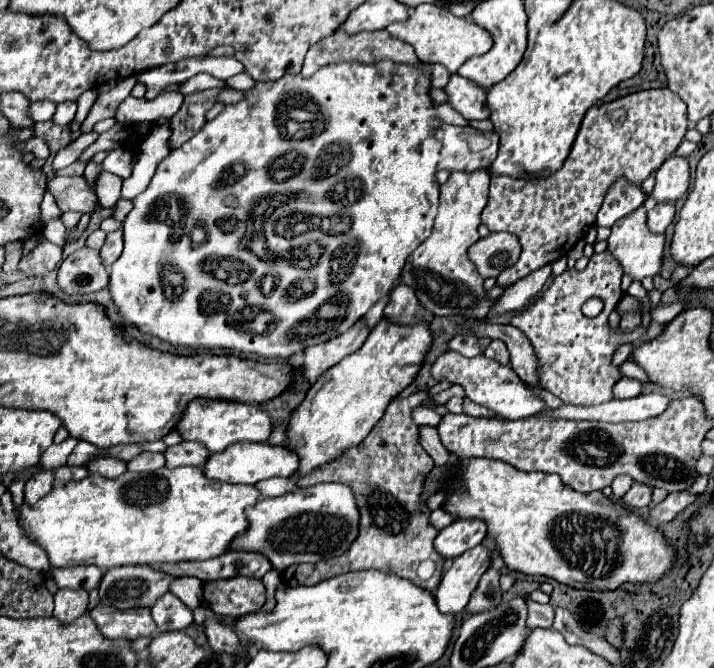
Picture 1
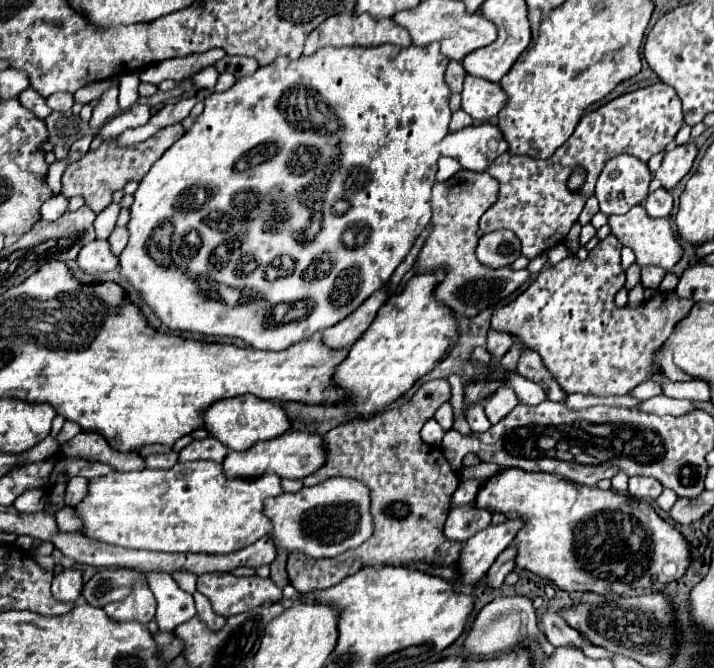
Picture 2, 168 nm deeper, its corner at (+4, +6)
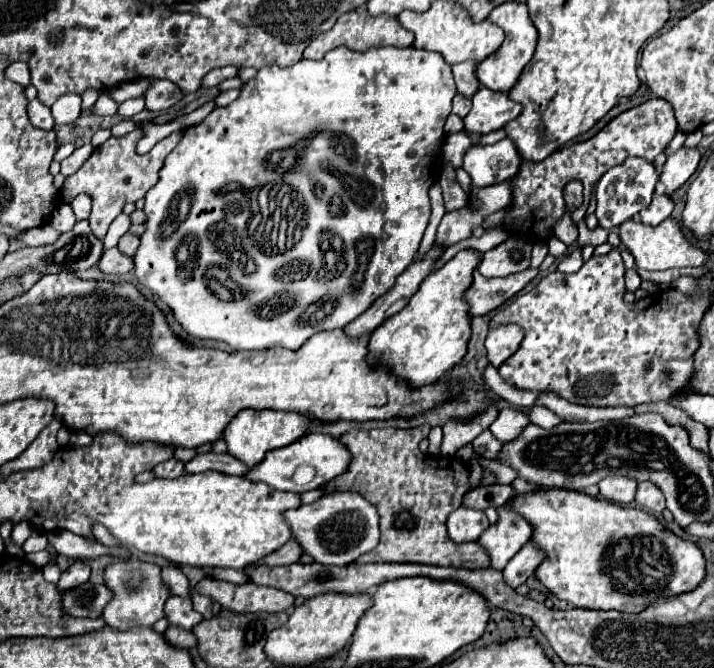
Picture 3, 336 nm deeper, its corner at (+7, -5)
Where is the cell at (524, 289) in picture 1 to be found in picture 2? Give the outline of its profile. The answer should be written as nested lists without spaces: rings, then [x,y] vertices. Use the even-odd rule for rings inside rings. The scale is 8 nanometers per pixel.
[[[558,244],[558,246],[554,246],[554,248],[548,252],[548,264],[554,266],[554,264],[558,264],[562,258],[566,258],[566,256],[570,256],[570,250],[568,250],[564,244]]]

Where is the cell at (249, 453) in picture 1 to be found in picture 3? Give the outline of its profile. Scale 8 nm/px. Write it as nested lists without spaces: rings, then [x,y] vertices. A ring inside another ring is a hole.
[[[307,433],[301,439],[293,441],[287,447],[273,449],[265,455],[265,459],[249,469],[249,475],[245,475],[249,481],[263,481],[279,491],[291,491],[291,493],[305,493],[317,489],[331,481],[333,477],[341,475],[351,461],[349,451],[345,445],[339,443],[339,439],[333,439],[325,433]]]

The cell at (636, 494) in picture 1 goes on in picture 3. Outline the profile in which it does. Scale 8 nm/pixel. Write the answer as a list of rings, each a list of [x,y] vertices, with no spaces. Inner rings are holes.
[[[639,483],[635,505],[649,511],[649,513],[661,513],[665,509],[665,497],[653,483]]]

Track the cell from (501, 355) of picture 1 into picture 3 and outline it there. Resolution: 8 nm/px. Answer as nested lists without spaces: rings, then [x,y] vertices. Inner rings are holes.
[[[505,325],[505,327],[491,329],[489,335],[487,335],[487,341],[485,341],[489,363],[493,367],[499,367],[505,359],[509,359],[517,351],[521,339],[523,339],[521,327]]]

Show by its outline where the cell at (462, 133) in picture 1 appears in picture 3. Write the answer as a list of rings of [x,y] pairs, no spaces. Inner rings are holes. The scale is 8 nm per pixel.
[[[511,139],[493,145],[471,145],[465,153],[463,169],[471,175],[473,187],[489,187],[511,179],[519,169],[521,157]]]

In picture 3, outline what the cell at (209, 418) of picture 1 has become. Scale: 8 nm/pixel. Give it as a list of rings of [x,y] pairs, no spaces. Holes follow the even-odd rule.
[[[243,409],[225,427],[223,439],[227,443],[227,453],[229,455],[237,455],[237,459],[241,459],[241,463],[245,463],[247,467],[253,467],[259,461],[263,461],[263,457],[265,457],[267,451],[285,447],[285,445],[297,441],[299,437],[303,437],[307,433],[307,427],[309,427],[309,419],[303,417],[303,415],[299,415],[299,413]]]

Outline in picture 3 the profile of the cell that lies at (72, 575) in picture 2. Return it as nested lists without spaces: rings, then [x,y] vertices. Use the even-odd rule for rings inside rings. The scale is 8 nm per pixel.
[[[73,563],[67,571],[63,571],[61,573],[61,579],[57,581],[57,589],[59,591],[67,591],[67,589],[73,589],[73,587],[77,587],[77,585],[81,585],[81,583],[85,583],[87,579],[89,579],[89,573],[91,573],[91,569],[89,569],[89,565],[87,563]]]

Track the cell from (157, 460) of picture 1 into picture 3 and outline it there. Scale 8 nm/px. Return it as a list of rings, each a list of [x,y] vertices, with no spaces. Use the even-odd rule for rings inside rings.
[[[169,459],[165,463],[159,463],[155,469],[153,469],[155,477],[169,477],[169,479],[175,479],[179,475],[183,475],[183,463],[177,461],[177,459]]]

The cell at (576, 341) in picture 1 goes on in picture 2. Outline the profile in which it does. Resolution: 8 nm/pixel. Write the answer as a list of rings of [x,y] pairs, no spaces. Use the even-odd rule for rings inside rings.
[[[610,234],[590,250],[586,260],[568,256],[556,266],[542,270],[516,300],[492,314],[492,328],[510,332],[518,342],[500,360],[500,376],[488,374],[486,378],[484,374],[484,378],[474,378],[464,386],[464,412],[472,404],[482,404],[505,385],[505,373],[517,370],[518,358],[526,348],[540,354],[544,366],[568,394],[630,394],[638,384],[650,380],[660,370],[654,362],[654,354],[670,338],[676,324],[688,316],[694,300],[680,298],[676,292],[656,292],[638,306],[618,308],[614,296],[626,284],[626,272],[620,266],[620,250],[620,240]]]

